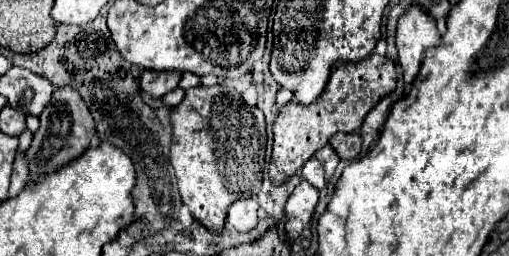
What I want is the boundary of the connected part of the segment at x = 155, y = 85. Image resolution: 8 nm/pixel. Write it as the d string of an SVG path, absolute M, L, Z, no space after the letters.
M141 71L137 83L141 91L149 93L151 97L163 97L165 93L177 89L181 73L157 73L157 71Z

